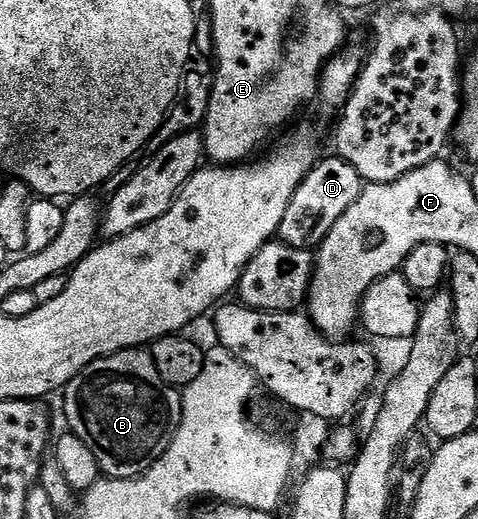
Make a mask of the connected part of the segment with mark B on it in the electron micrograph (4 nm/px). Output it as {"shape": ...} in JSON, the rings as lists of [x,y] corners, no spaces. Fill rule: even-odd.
{"shape":[[[124,349],[122,353],[111,353],[85,367],[62,390],[63,413],[67,416],[66,428],[82,439],[97,455],[100,470],[108,478],[140,477],[155,465],[161,455],[171,445],[175,431],[179,428],[179,419],[183,411],[180,394],[172,386],[166,385],[157,375],[150,352],[138,349]]]}

